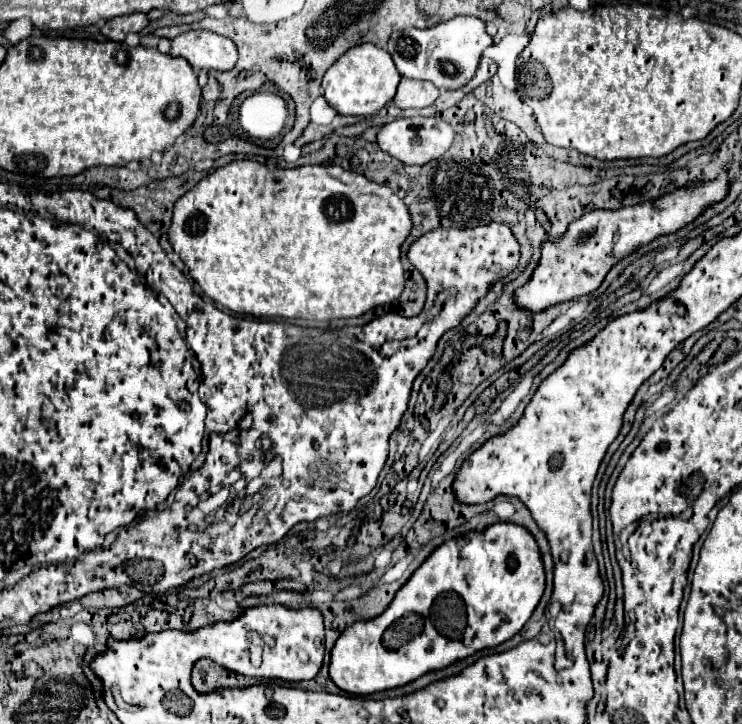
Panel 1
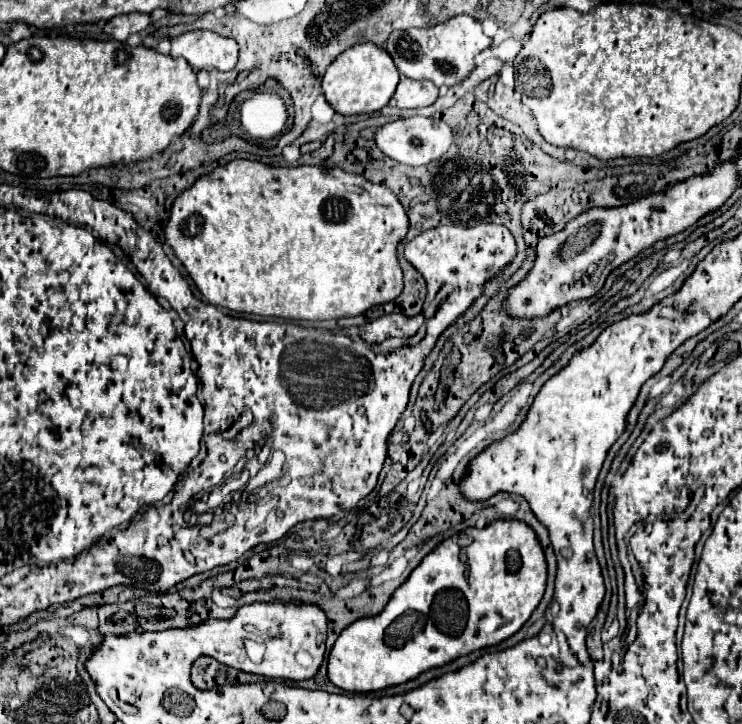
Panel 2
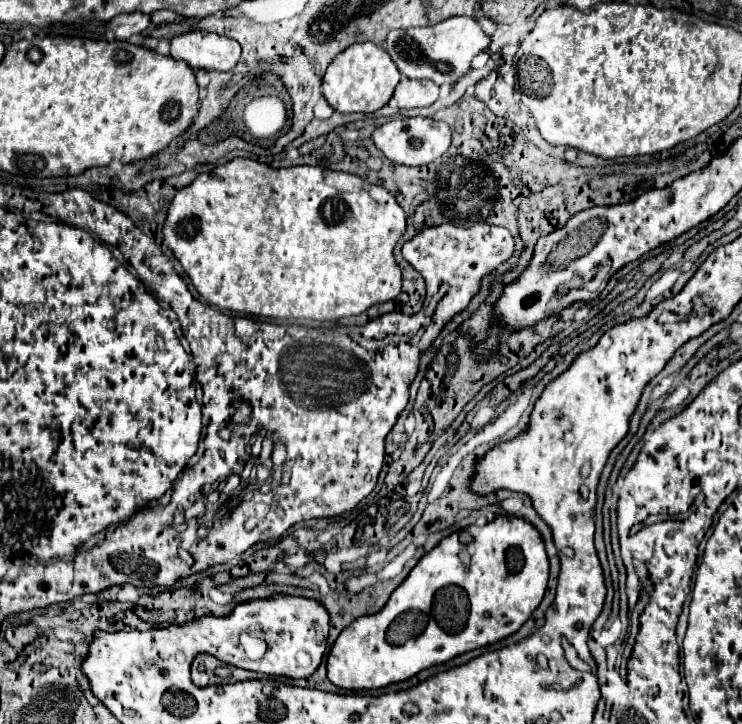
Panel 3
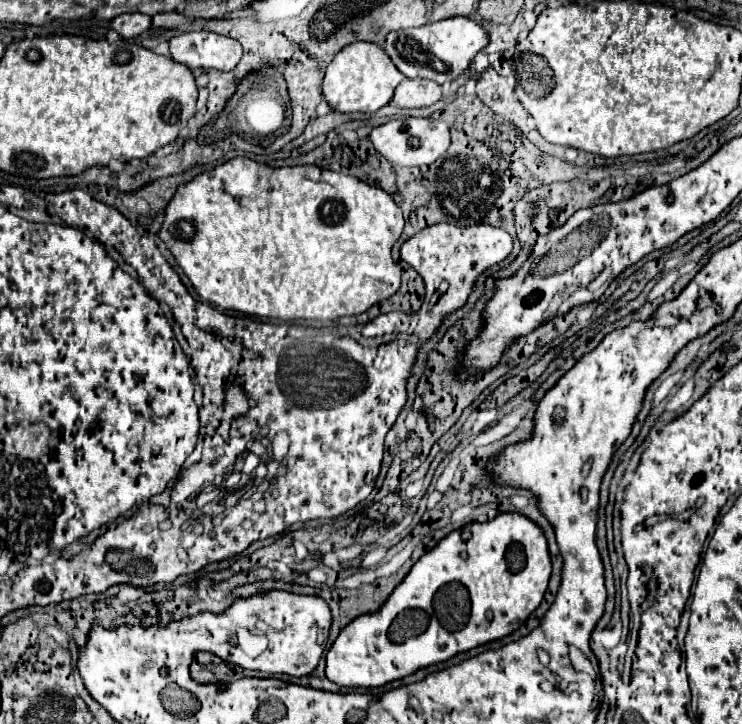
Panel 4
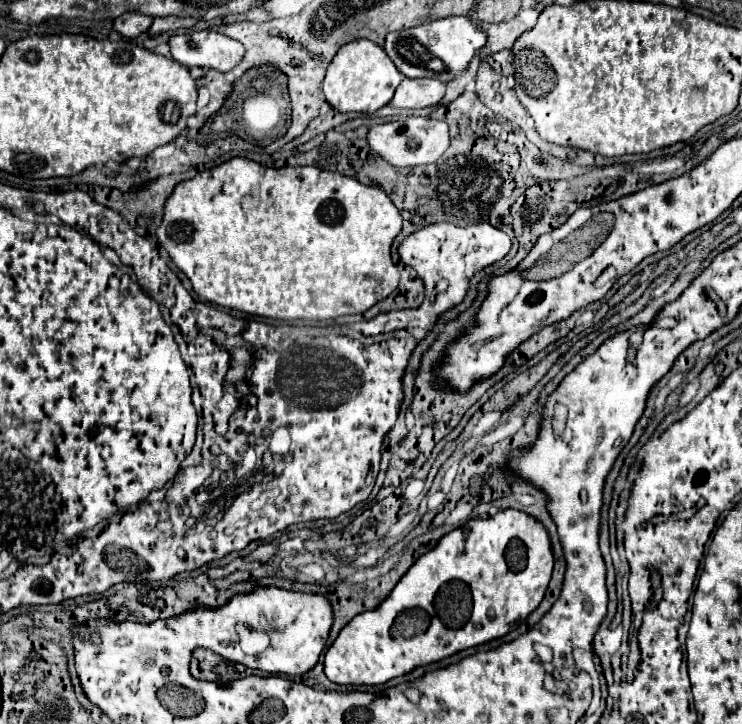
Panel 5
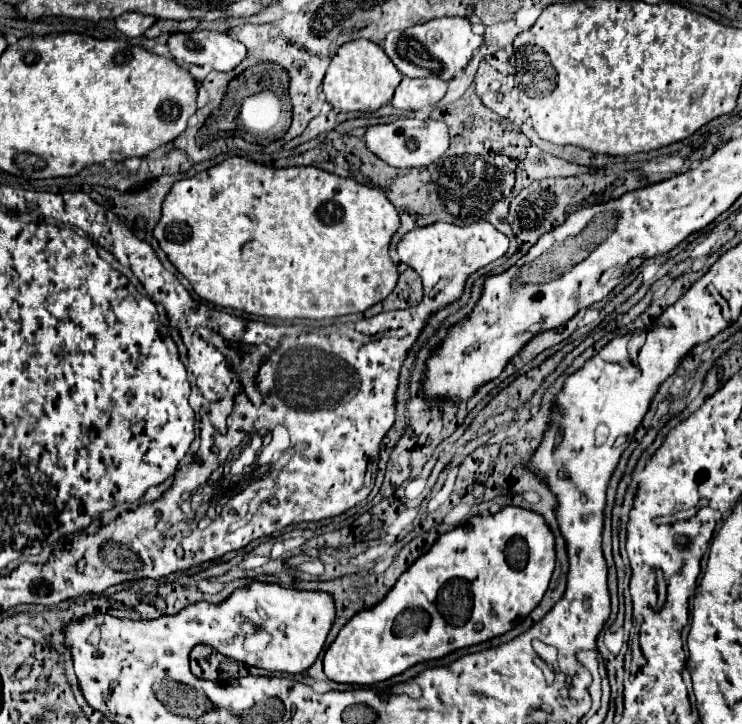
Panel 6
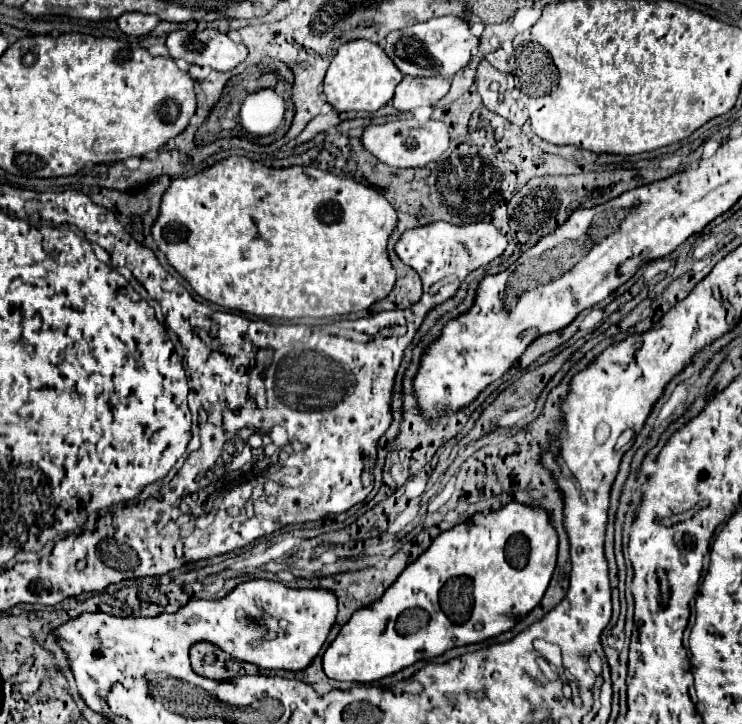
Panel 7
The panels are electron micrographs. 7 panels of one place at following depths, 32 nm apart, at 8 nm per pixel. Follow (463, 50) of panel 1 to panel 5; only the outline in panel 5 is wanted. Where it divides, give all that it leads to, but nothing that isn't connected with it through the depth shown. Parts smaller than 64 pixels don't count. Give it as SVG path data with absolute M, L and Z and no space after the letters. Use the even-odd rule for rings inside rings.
M450 16L434 22L426 22L416 28L390 32L386 36L384 50L394 66L408 78L436 78L450 82L458 72L466 70L474 54L486 44L486 34L466 16Z

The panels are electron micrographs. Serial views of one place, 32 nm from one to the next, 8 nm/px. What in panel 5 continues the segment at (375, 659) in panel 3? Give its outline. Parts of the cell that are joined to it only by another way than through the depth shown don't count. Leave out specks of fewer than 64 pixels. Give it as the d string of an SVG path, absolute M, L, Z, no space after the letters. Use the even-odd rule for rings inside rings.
M502 510L488 520L470 520L464 528L446 534L430 552L402 576L390 596L370 612L350 620L326 652L324 672L328 680L342 686L378 686L404 676L418 666L444 660L460 650L502 638L522 624L542 602L550 582L554 556L544 526L526 512Z

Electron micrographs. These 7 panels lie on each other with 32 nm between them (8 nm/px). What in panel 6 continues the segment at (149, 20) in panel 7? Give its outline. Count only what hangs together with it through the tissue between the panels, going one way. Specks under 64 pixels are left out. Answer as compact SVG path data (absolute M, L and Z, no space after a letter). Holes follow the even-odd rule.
M126 12L120 18L116 18L116 28L126 36L136 38L142 36L154 22L156 22L154 16L146 16L140 12Z

